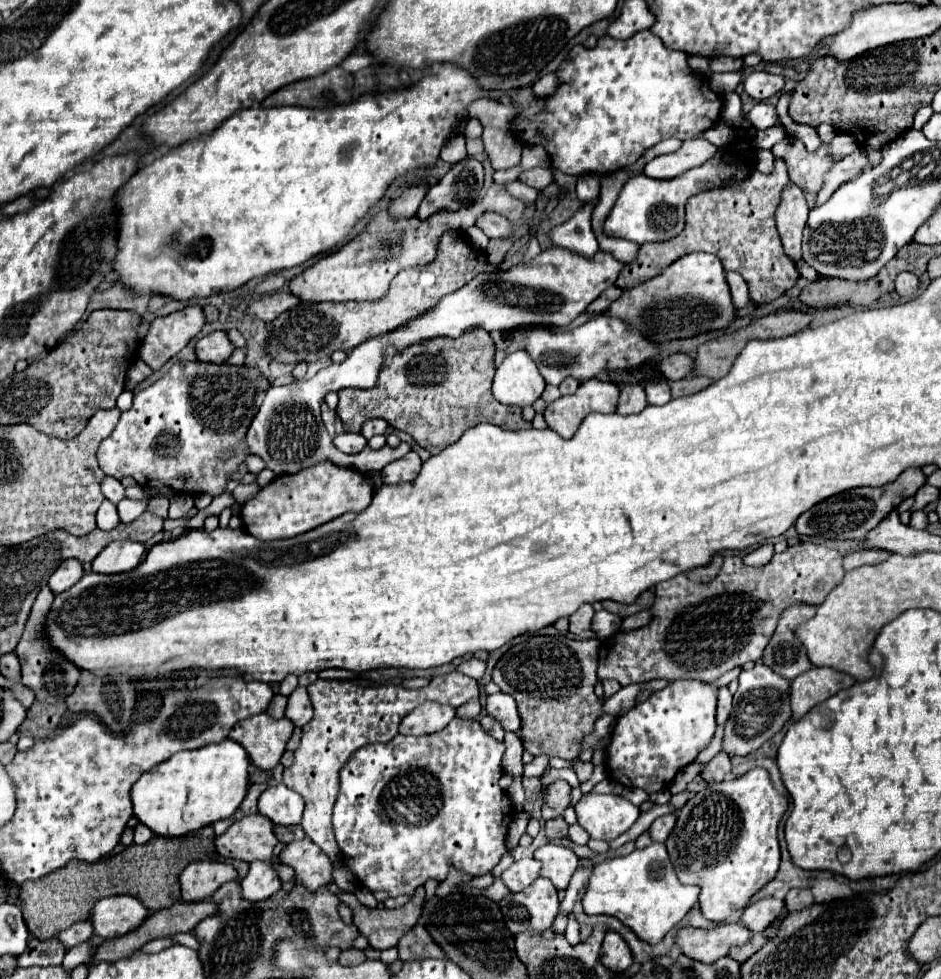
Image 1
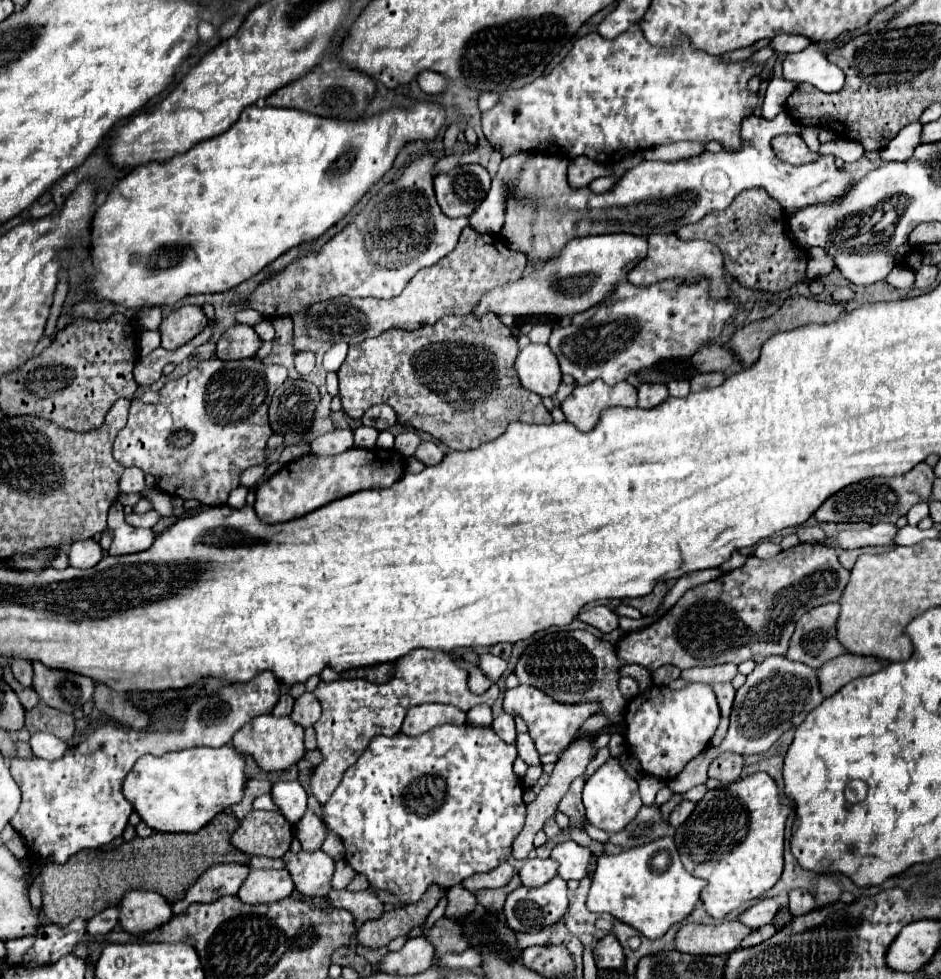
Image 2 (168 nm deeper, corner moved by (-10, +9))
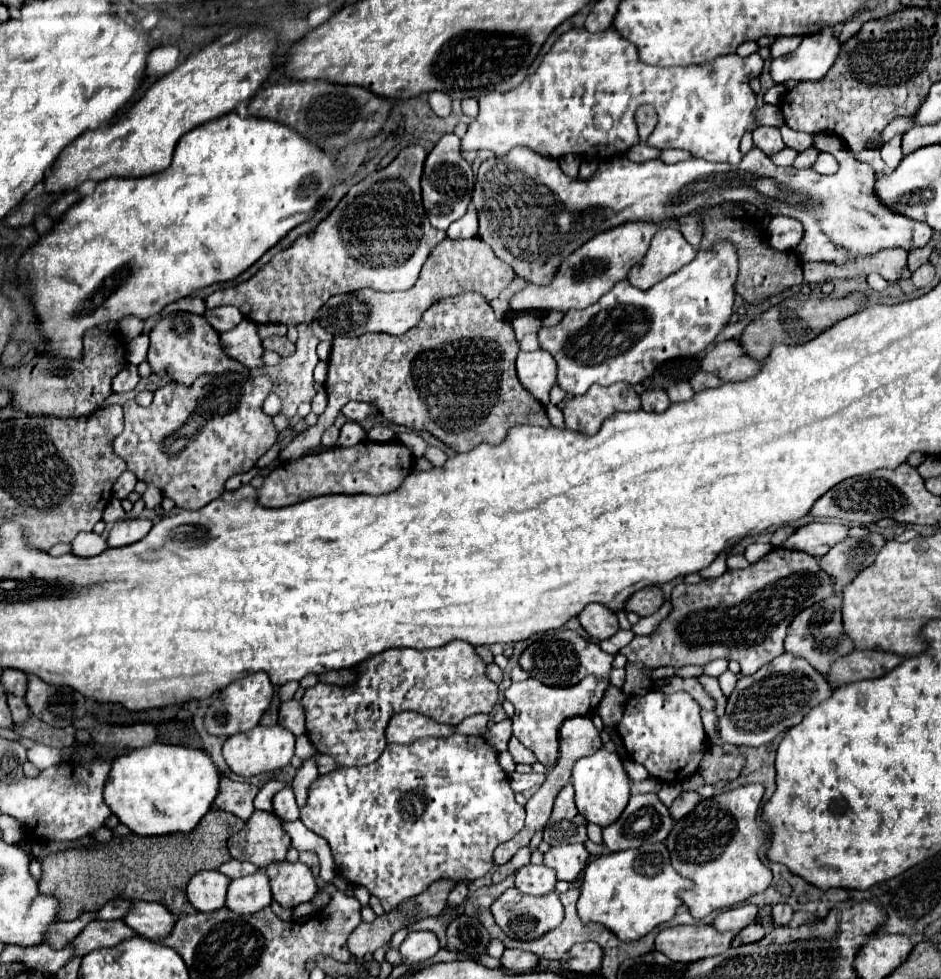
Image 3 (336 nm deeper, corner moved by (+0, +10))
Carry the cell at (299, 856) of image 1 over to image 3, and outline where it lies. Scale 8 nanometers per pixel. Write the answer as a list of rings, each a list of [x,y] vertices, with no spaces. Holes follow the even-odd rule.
[[[271,863],[267,867],[267,875],[271,879],[273,899],[283,907],[297,907],[307,903],[317,893],[317,879],[311,867],[305,863]]]

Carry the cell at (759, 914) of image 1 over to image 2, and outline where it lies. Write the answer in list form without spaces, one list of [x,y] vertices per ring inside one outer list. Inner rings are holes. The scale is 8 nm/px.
[[[765,898],[765,900],[753,904],[751,908],[747,908],[745,912],[741,912],[737,920],[741,924],[749,926],[751,930],[755,930],[755,928],[761,928],[765,924],[771,924],[775,914],[777,914],[777,910],[779,910],[779,904],[773,898]]]

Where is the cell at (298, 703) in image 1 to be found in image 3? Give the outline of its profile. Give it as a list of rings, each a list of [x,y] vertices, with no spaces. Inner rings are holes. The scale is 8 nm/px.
[[[287,701],[281,703],[279,707],[279,723],[289,729],[293,735],[303,735],[305,733],[305,709],[301,701]]]

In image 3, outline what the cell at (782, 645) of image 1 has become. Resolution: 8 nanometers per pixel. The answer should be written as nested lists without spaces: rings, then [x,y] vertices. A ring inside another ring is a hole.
[[[833,595],[825,601],[819,601],[811,607],[807,607],[791,621],[791,625],[787,629],[785,653],[807,659],[823,675],[827,675],[831,661],[847,655],[851,651],[853,651],[853,643],[849,641],[849,637],[843,635],[843,625],[841,625],[841,595]]]

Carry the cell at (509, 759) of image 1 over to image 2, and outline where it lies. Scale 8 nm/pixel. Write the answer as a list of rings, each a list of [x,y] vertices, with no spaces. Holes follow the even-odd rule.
[[[519,734],[515,746],[517,746],[517,754],[527,762],[527,766],[541,764],[539,762],[539,752],[537,752],[537,748],[535,748],[535,744],[533,744],[529,734]]]

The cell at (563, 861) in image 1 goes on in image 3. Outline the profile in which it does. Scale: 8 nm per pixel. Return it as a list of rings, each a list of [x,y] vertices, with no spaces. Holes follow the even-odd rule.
[[[577,843],[577,845],[551,847],[545,853],[543,863],[557,871],[557,879],[573,881],[579,875],[579,871],[587,865],[587,859],[589,859],[587,849],[581,843]]]

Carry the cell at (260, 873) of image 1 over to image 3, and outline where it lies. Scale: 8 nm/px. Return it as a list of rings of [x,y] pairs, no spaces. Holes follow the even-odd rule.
[[[265,871],[233,879],[227,893],[227,907],[237,913],[253,913],[271,903],[271,883]]]

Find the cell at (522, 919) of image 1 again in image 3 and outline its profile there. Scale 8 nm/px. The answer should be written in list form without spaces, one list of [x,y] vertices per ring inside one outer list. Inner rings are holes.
[[[511,887],[491,905],[491,911],[493,911],[495,923],[505,931],[505,935],[517,941],[537,939],[543,933],[555,929],[563,921],[563,905],[559,901],[557,891],[551,891],[545,897],[533,897],[533,895],[525,895],[517,891],[515,887]]]

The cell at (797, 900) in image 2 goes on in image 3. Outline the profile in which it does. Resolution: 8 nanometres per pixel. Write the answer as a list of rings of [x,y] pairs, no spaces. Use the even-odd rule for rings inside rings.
[[[787,903],[773,905],[773,921],[775,925],[787,925],[793,919],[793,909]]]

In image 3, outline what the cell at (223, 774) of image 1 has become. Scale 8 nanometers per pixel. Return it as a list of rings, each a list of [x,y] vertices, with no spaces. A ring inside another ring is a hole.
[[[153,743],[121,755],[105,783],[111,811],[137,835],[167,835],[193,831],[219,795],[221,771],[203,749]]]

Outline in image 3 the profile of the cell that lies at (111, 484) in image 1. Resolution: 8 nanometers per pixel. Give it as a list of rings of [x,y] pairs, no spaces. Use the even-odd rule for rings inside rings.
[[[131,471],[121,473],[121,477],[119,477],[117,483],[113,485],[113,495],[115,495],[117,499],[125,499],[125,497],[133,491],[135,483],[137,483],[137,477],[135,477]]]

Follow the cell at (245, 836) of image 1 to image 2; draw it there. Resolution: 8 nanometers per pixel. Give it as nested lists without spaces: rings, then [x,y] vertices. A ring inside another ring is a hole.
[[[253,810],[241,820],[241,826],[235,830],[231,842],[237,850],[241,850],[247,856],[269,856],[269,858],[281,858],[293,840],[293,826],[285,820],[283,814],[279,812],[265,812],[265,810]]]

